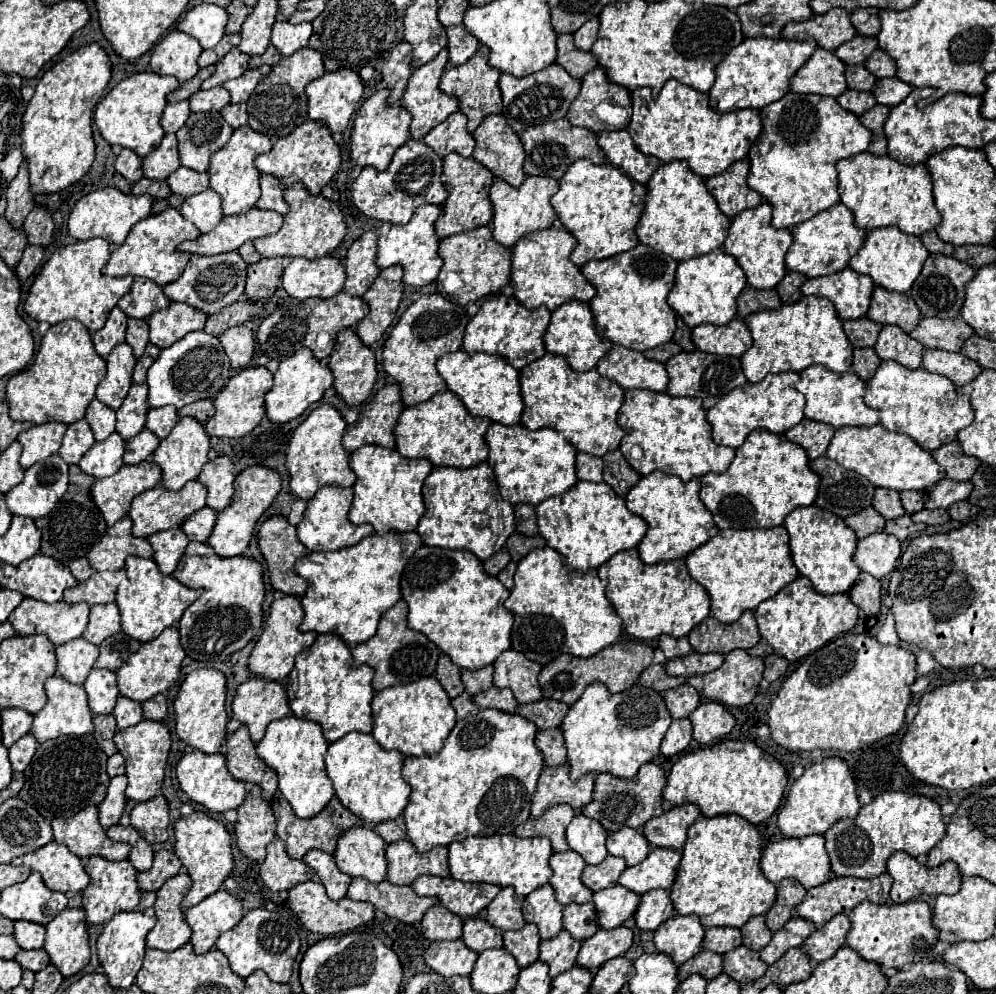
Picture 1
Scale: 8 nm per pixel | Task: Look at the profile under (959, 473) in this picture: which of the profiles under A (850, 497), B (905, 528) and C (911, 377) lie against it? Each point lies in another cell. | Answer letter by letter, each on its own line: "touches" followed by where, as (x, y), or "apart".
A: apart
B: apart
C: touches (942, 445)

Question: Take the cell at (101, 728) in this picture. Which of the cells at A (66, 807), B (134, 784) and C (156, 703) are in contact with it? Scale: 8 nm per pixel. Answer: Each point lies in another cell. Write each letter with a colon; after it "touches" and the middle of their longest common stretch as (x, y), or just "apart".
A: touches (99, 746)
B: touches (113, 741)
C: apart

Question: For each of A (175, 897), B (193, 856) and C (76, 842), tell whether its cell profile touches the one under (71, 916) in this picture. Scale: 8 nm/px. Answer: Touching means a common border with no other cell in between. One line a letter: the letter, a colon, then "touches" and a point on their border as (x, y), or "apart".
A: apart
B: apart
C: apart

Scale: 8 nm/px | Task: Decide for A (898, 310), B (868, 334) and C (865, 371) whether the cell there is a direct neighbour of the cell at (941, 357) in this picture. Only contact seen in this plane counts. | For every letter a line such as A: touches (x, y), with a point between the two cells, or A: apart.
A: apart
B: apart
C: apart

